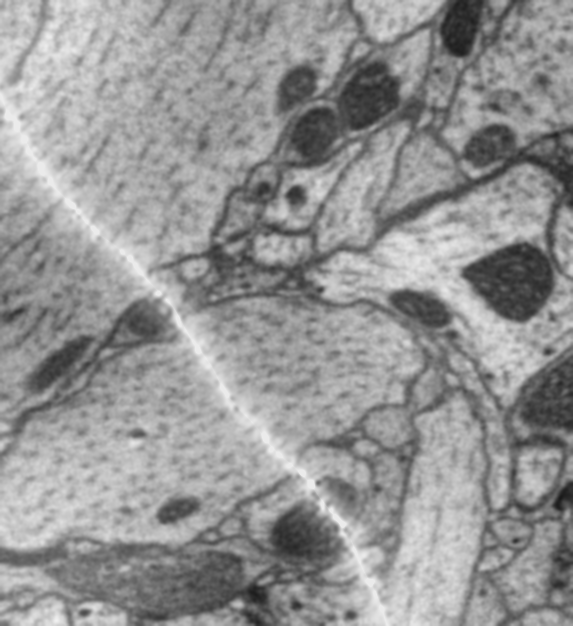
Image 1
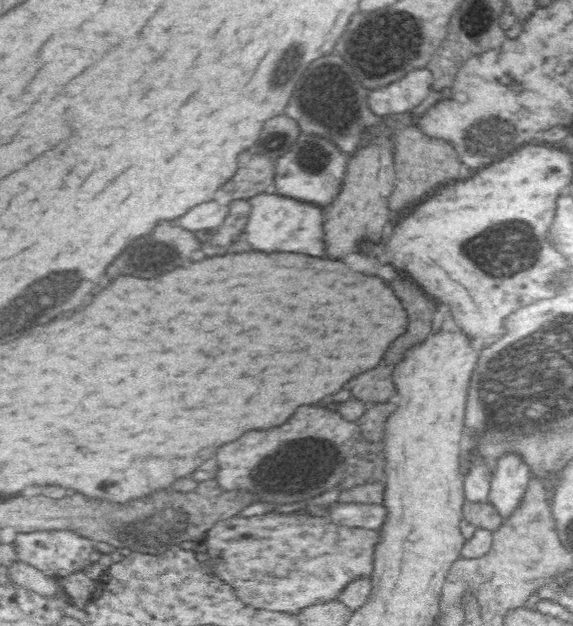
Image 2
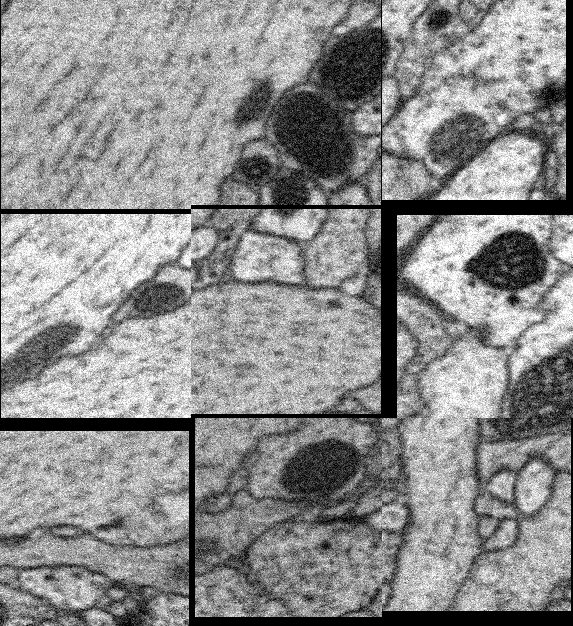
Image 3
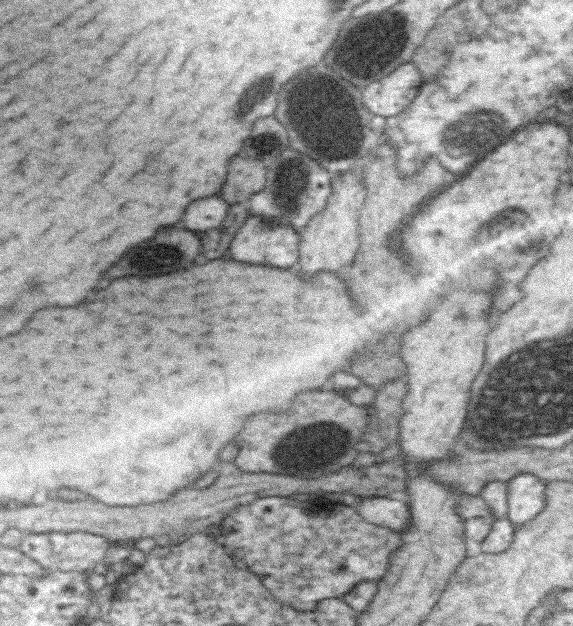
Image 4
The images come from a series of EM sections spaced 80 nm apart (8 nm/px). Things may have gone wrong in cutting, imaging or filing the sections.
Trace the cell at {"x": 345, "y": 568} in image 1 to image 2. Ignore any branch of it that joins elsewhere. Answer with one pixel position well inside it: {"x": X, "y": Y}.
{"x": 373, "y": 517}

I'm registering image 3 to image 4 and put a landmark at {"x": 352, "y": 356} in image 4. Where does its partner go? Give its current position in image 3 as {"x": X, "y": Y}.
{"x": 346, "y": 380}

